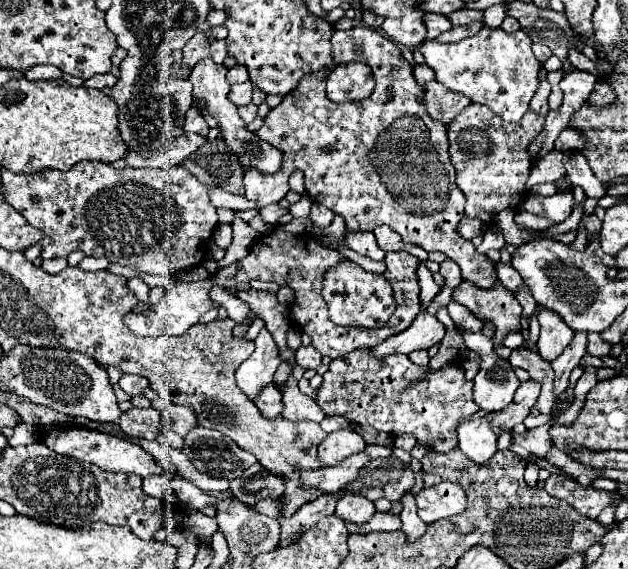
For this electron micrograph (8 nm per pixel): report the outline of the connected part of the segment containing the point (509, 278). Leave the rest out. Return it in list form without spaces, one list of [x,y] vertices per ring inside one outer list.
[[[497,262],[497,276],[501,280],[501,284],[511,290],[511,292],[517,292],[521,286],[523,286],[523,280],[521,276],[513,270],[511,264],[503,264],[503,262]]]

